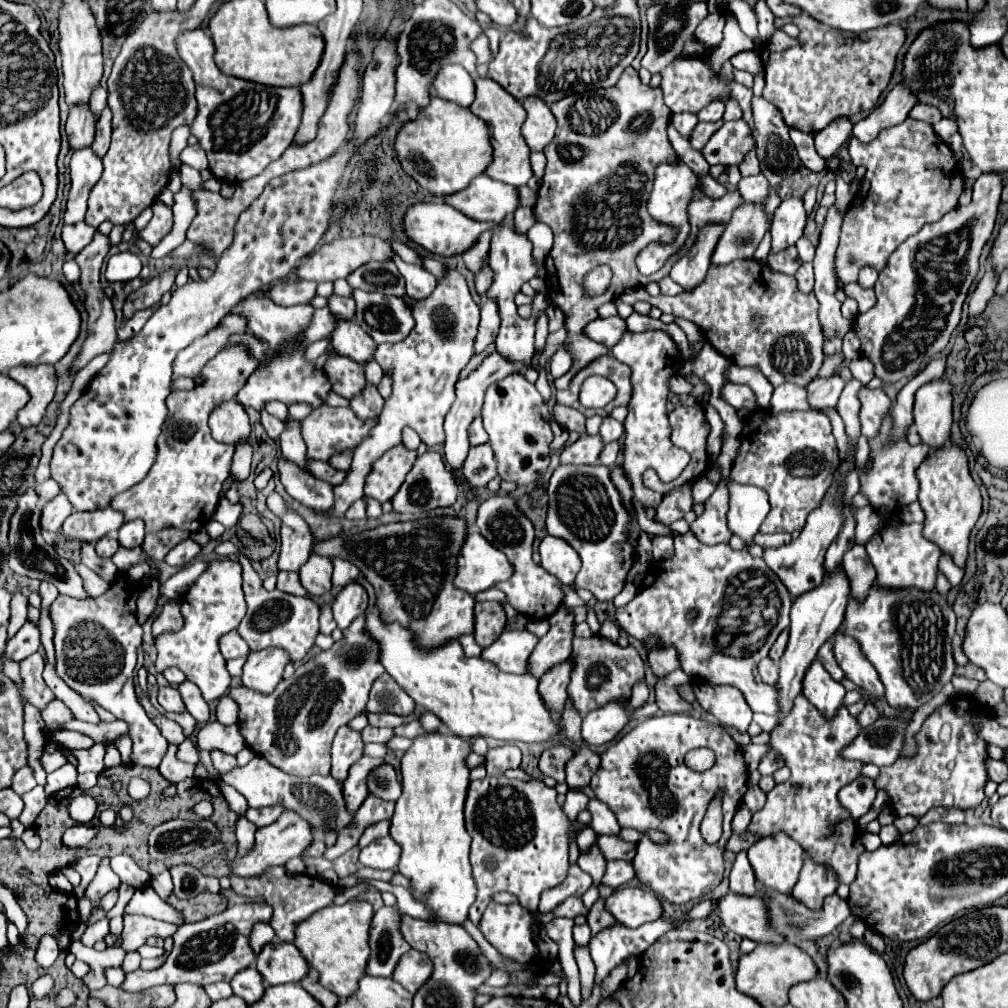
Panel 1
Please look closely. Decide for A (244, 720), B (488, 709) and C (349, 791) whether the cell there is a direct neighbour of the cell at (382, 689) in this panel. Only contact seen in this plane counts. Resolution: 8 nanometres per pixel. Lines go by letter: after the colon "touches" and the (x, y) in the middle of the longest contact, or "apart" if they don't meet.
A: touches (370, 690)
B: touches (402, 688)
C: apart

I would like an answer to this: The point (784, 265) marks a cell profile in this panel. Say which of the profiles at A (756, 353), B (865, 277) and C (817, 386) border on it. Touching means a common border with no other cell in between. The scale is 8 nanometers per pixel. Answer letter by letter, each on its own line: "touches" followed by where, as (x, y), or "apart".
A: touches (779, 271)
B: apart
C: apart

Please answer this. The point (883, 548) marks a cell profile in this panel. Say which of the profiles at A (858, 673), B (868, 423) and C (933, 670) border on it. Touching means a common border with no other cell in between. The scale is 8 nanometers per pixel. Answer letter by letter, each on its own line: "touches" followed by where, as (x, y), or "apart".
A: apart
B: apart
C: touches (903, 590)

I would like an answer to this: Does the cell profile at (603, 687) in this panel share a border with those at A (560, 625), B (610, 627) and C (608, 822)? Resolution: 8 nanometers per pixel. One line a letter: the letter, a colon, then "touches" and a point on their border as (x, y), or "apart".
A: touches (572, 646)
B: touches (606, 638)
C: apart

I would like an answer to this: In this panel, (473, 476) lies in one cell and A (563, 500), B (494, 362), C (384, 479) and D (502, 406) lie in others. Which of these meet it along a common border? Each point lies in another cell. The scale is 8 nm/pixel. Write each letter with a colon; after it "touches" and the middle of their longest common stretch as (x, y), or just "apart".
A: apart
B: touches (465, 460)
C: apart
D: touches (493, 457)

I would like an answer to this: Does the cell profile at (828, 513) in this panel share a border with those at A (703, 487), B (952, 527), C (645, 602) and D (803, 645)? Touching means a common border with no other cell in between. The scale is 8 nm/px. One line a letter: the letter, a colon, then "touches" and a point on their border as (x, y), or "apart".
A: apart
B: apart
C: touches (777, 577)
D: touches (812, 587)

